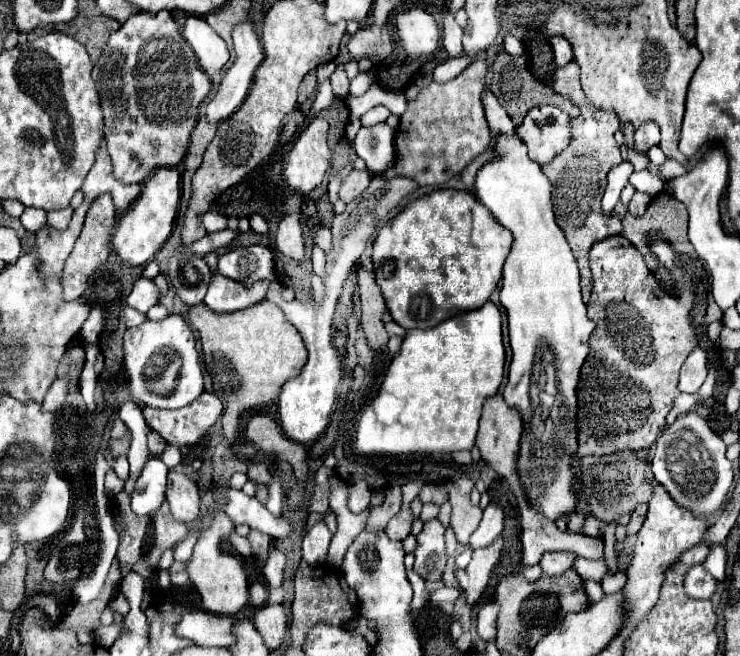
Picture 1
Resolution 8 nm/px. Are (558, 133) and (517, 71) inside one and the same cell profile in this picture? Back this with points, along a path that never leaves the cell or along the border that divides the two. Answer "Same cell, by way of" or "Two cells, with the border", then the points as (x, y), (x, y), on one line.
Two cells, with the border (516, 126), (523, 122), (523, 119), (525, 119), (527, 113), (533, 107), (543, 105), (559, 108), (569, 115), (570, 118)

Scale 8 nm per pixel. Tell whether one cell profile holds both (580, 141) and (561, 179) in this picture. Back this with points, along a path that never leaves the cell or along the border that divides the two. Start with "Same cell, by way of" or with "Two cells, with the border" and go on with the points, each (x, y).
Same cell, by way of (568, 159), (564, 178)

